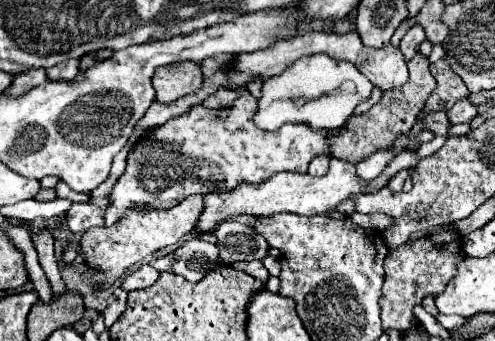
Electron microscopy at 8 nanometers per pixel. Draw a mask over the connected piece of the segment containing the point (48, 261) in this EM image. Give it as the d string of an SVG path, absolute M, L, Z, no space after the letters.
M28 224L23 226L30 233L31 240L38 253L39 263L46 273L46 277L51 285L54 296L59 296L67 291L66 285L61 277L54 252L55 239L48 231L33 234L28 228Z

